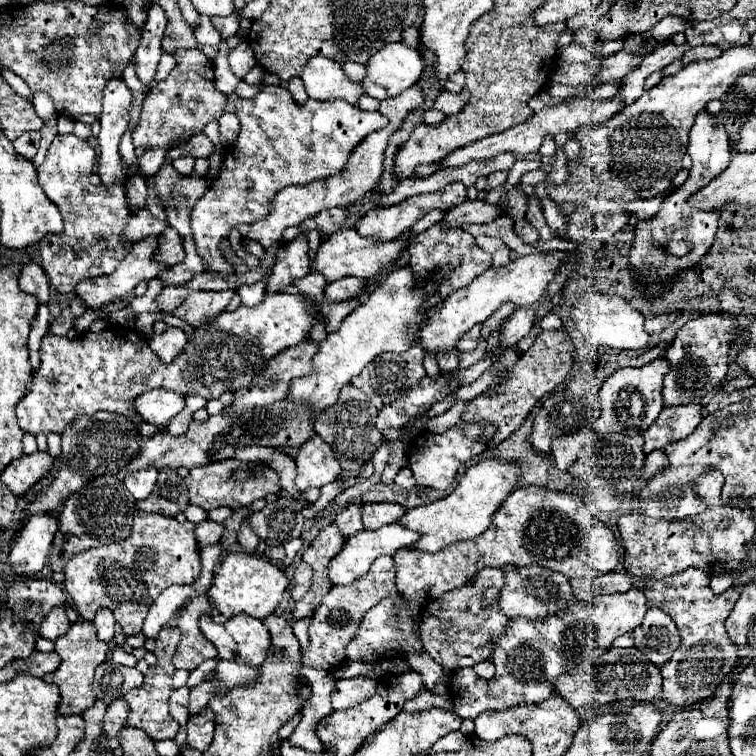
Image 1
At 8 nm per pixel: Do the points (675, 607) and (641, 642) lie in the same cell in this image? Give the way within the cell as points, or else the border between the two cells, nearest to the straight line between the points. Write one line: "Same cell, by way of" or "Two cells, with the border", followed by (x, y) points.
Two cells, with the border (648, 607), (657, 607), (666, 612), (677, 625), (681, 635), (681, 645), (673, 652), (669, 662), (660, 667)

